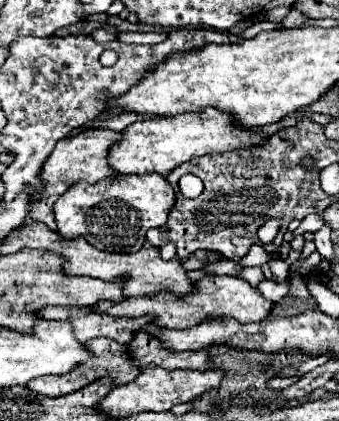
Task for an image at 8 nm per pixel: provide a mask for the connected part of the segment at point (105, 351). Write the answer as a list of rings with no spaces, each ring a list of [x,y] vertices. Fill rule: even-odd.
[[[90,339],[90,343],[86,343],[86,349],[90,351],[90,359],[86,359],[86,363],[82,363],[82,367],[76,367],[74,371],[70,371],[66,375],[46,375],[42,379],[34,379],[26,385],[26,389],[34,391],[38,395],[46,395],[46,397],[60,397],[60,395],[68,395],[72,391],[78,391],[78,389],[86,387],[88,383],[102,379],[106,375],[110,375],[114,379],[114,385],[124,385],[130,379],[134,379],[134,375],[140,371],[138,367],[134,367],[130,363],[126,345],[122,345],[114,339]]]

